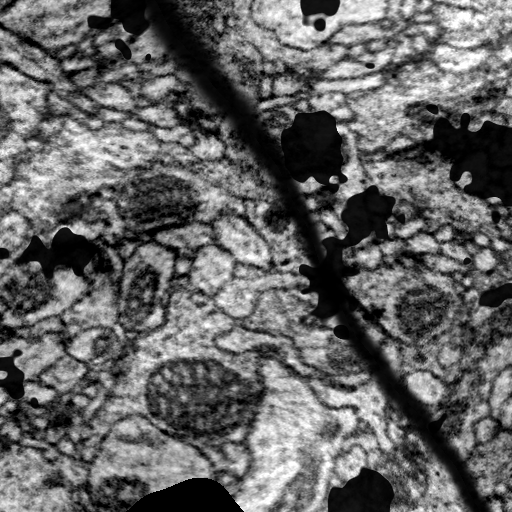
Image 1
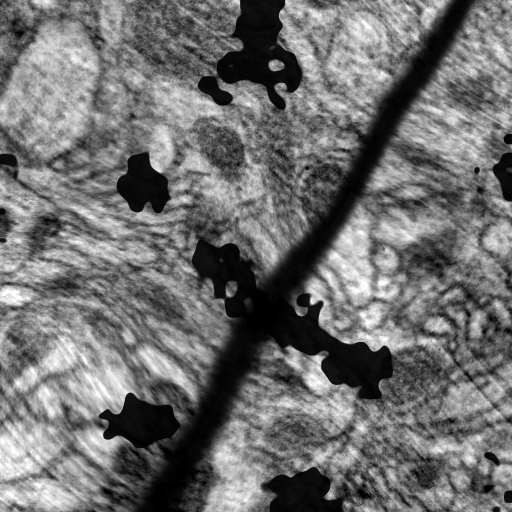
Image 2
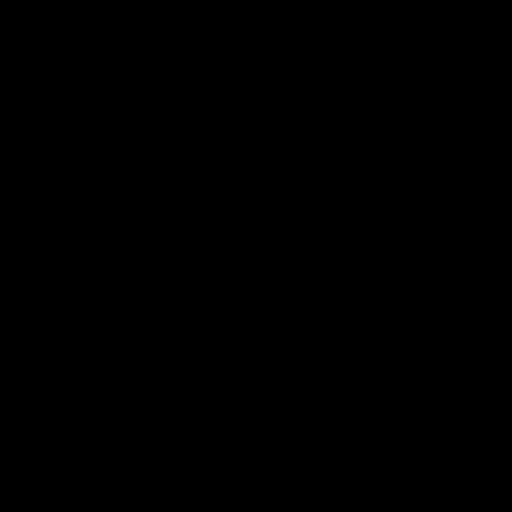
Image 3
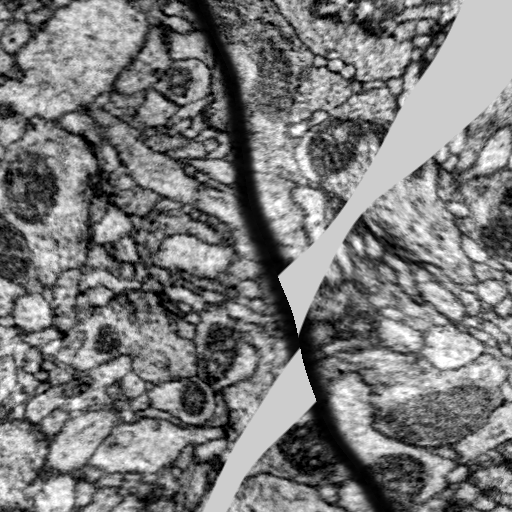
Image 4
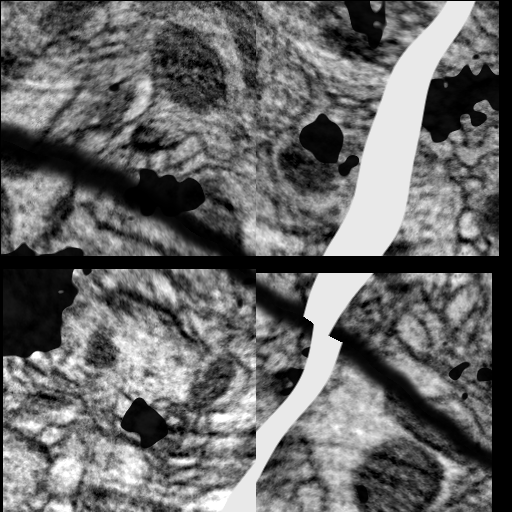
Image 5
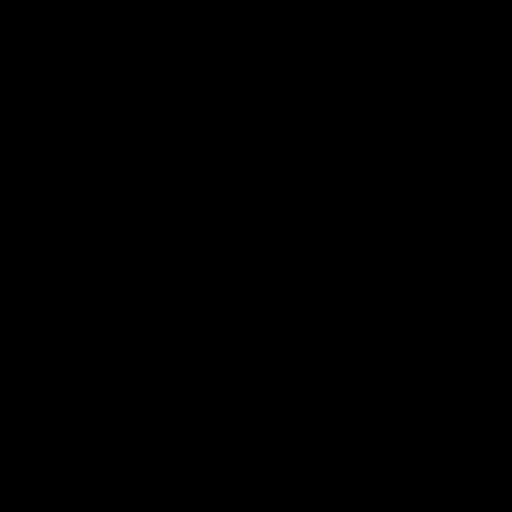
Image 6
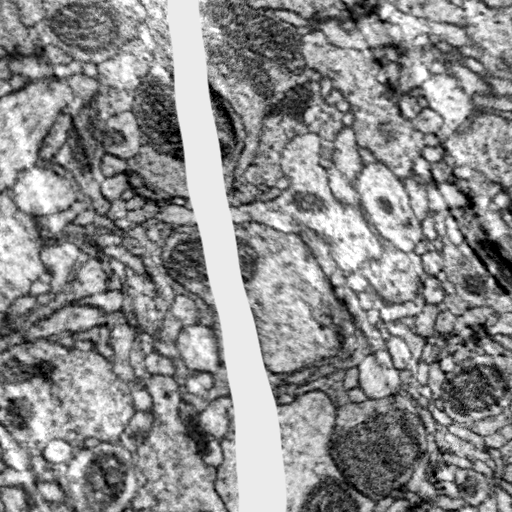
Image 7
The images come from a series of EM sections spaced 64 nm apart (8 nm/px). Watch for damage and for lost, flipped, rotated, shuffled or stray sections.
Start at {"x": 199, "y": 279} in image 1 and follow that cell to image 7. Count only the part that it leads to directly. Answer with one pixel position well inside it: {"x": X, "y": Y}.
{"x": 197, "y": 345}

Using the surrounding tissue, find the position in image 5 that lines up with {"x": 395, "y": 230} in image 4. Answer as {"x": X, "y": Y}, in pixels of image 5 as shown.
{"x": 408, "y": 235}

